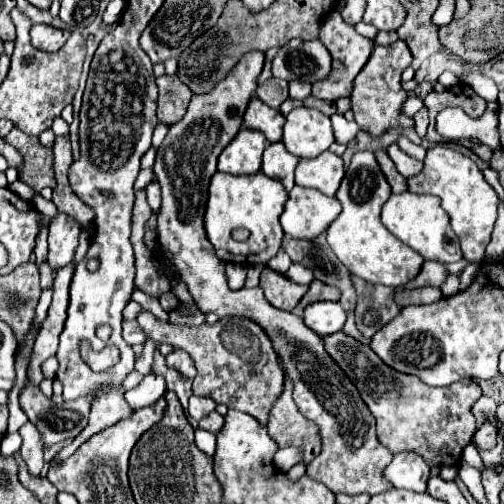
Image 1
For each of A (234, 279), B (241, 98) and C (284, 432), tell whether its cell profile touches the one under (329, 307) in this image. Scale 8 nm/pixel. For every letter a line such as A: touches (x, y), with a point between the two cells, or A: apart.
A: apart
B: touches (310, 328)
C: apart

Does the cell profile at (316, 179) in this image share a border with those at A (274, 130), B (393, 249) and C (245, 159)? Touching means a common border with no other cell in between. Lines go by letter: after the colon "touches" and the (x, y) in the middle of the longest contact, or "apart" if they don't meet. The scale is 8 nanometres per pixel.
A: apart
B: touches (340, 182)
C: apart

